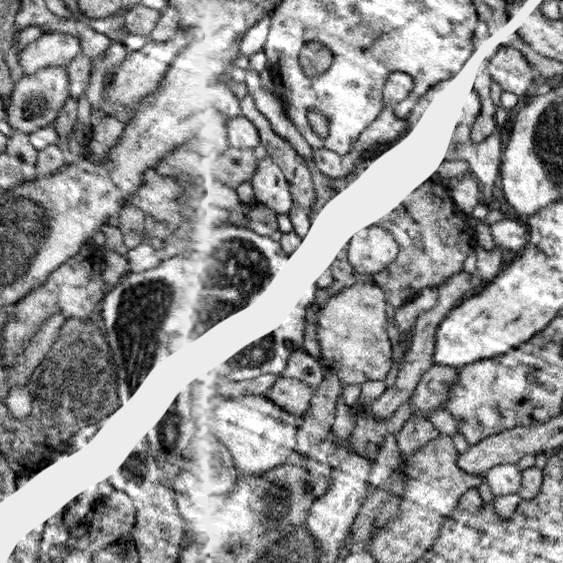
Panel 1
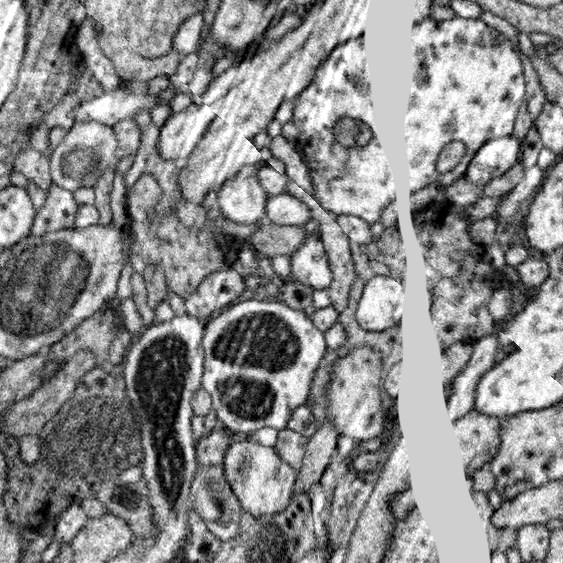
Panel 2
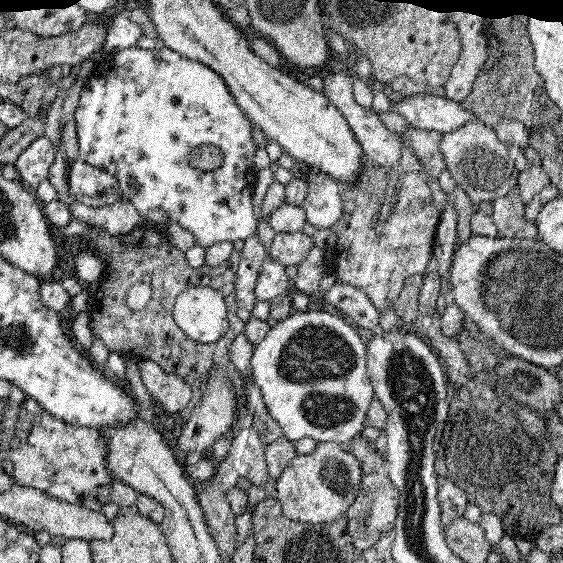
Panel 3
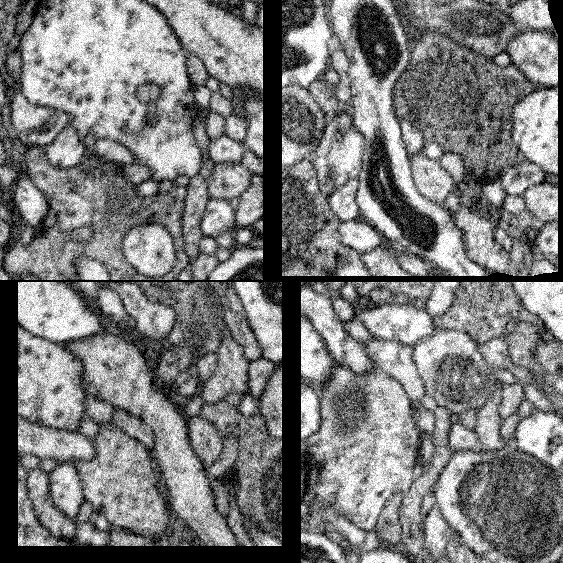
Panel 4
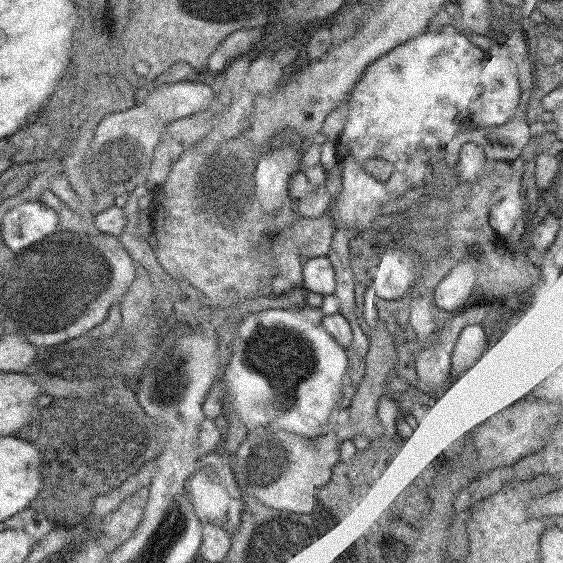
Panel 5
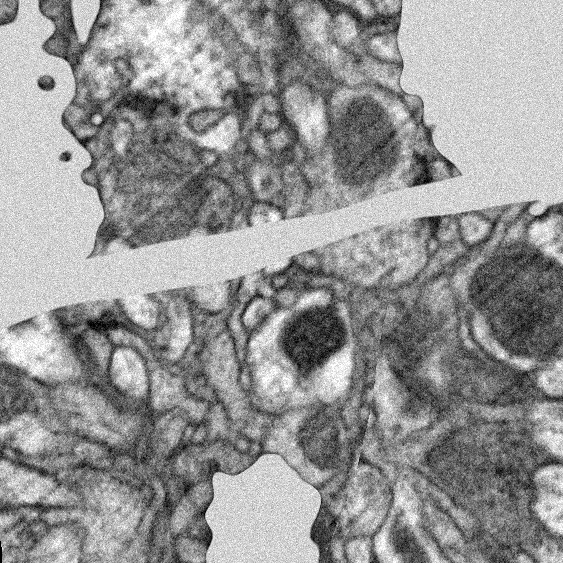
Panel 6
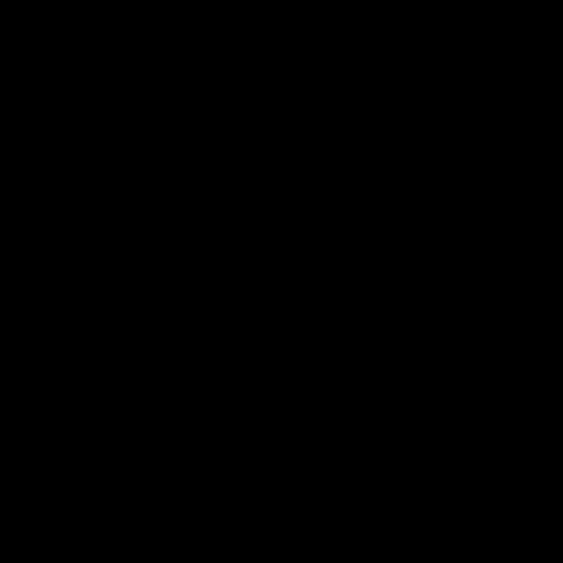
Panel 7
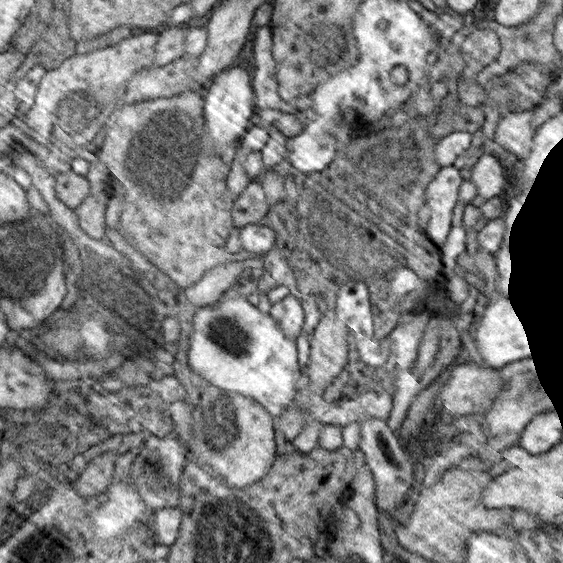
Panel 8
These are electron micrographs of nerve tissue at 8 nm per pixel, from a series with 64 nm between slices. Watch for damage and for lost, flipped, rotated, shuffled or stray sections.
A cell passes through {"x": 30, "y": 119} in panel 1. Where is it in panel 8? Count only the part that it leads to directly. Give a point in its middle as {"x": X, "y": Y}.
{"x": 74, "y": 101}

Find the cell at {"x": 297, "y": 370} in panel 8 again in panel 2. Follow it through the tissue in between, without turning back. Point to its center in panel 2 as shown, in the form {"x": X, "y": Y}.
{"x": 262, "y": 355}

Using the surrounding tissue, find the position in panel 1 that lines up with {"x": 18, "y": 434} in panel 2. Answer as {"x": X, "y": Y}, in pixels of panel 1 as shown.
{"x": 6, "y": 386}

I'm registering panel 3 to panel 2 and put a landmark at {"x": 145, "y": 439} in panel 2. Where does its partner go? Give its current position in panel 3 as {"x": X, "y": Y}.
{"x": 432, "y": 450}

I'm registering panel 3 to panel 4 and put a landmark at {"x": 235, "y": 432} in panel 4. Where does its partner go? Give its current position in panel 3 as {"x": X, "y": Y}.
{"x": 247, "y": 514}

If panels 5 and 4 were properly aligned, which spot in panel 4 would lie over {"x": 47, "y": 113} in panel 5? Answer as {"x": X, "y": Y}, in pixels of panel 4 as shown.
{"x": 523, "y": 324}

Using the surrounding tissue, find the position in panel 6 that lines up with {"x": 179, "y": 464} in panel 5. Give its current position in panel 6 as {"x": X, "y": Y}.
{"x": 397, "y": 478}

